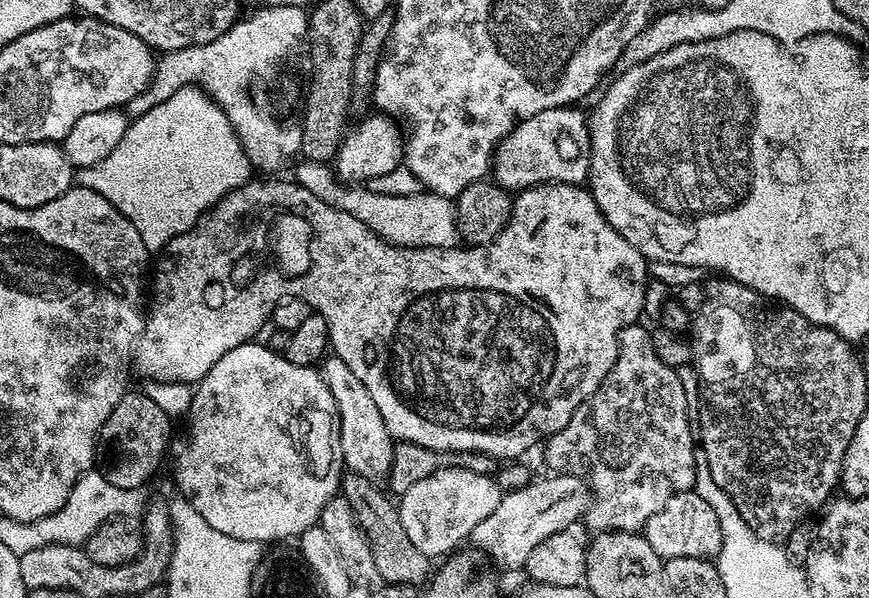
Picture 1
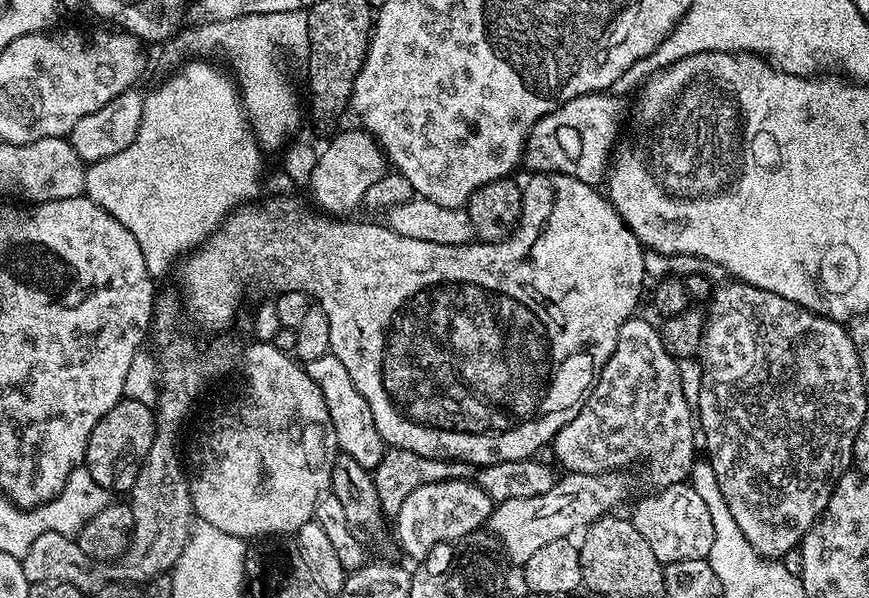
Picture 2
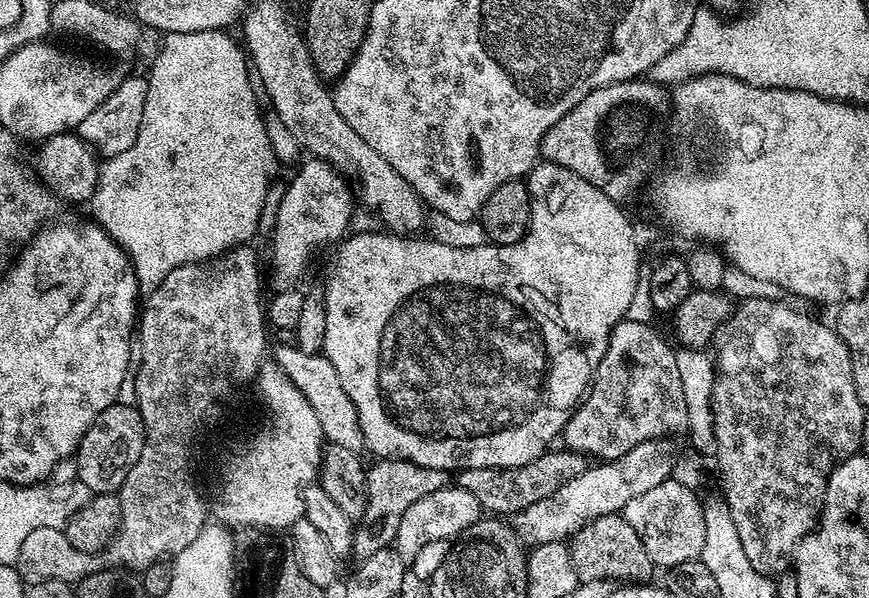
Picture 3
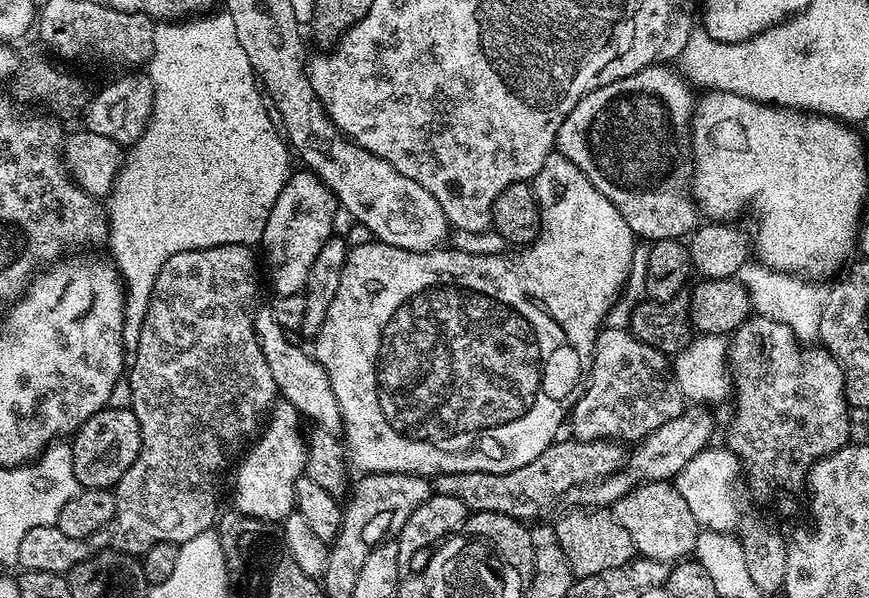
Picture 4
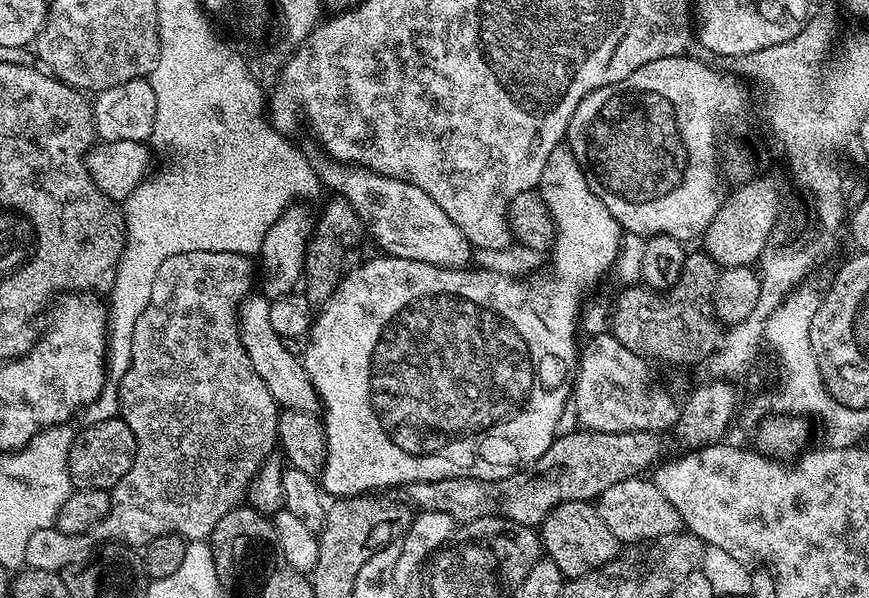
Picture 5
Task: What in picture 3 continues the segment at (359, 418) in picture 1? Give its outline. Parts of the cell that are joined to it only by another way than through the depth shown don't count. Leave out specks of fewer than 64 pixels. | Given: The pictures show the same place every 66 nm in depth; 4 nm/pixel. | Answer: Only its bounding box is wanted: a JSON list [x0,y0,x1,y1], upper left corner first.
[274,344,364,453]

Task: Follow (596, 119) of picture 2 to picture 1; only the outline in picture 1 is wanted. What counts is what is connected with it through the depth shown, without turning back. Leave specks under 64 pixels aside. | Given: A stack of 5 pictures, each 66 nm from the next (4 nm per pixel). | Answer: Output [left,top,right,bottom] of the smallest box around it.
[490,106,592,194]

